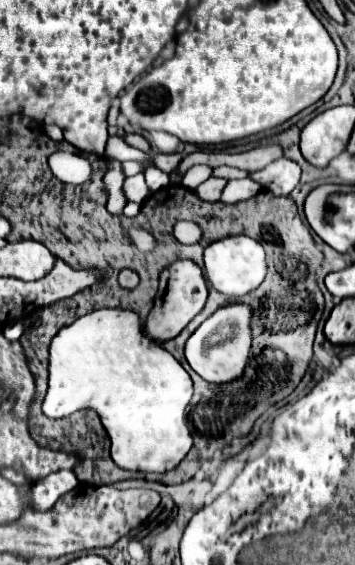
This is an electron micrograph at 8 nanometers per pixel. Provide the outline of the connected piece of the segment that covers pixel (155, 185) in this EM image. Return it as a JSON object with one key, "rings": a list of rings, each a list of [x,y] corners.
{"rings":[[[152,166],[150,170],[146,170],[146,184],[148,184],[150,192],[156,192],[156,190],[168,186],[170,180],[168,180],[168,174],[164,174],[160,168]]]}

